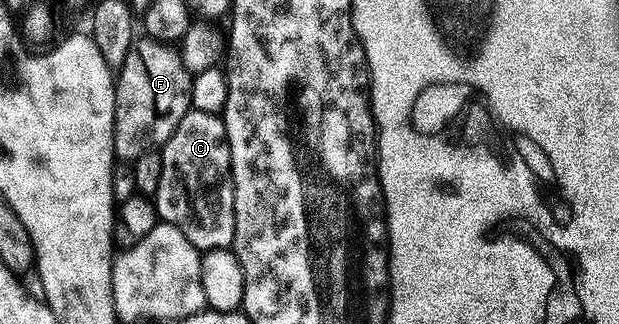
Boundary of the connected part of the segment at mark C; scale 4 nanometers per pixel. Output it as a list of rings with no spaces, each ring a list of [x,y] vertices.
[[[191,108],[180,119],[174,133],[161,146],[163,171],[157,193],[152,197],[154,208],[165,224],[184,231],[199,251],[230,249],[234,244],[234,180],[230,177],[230,145],[226,142],[226,123],[219,114]]]

